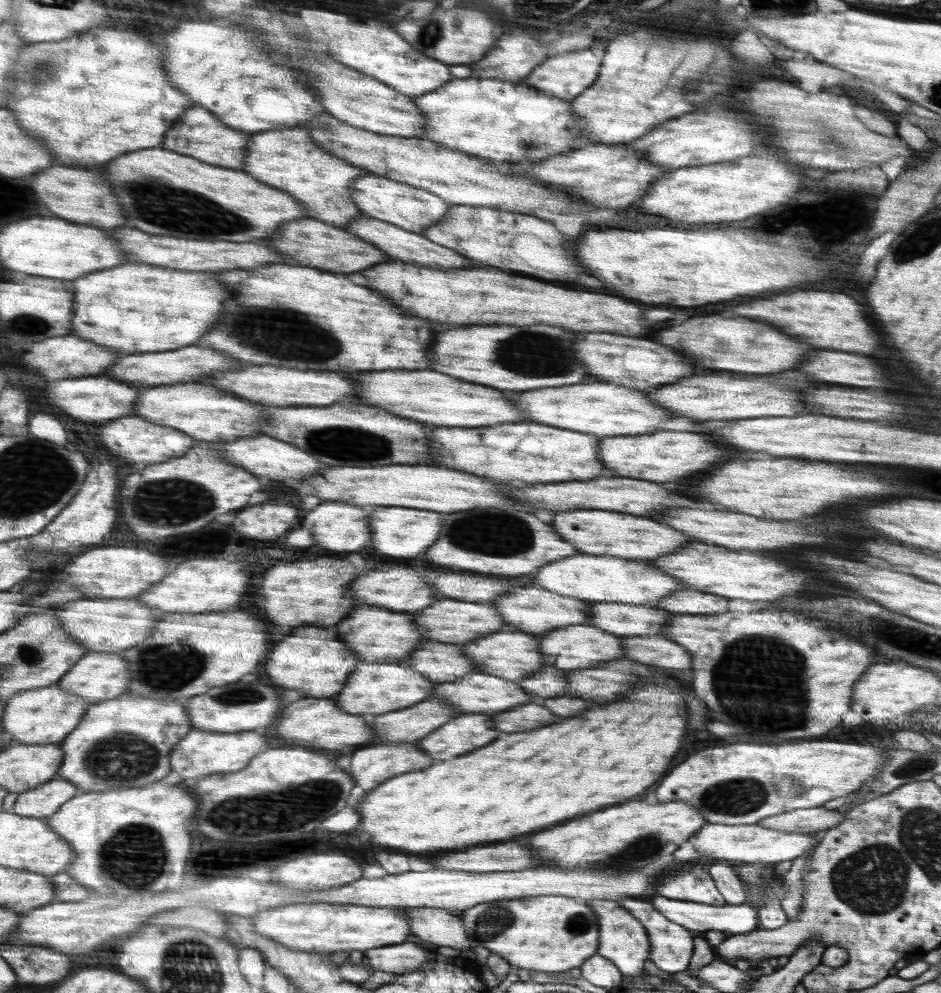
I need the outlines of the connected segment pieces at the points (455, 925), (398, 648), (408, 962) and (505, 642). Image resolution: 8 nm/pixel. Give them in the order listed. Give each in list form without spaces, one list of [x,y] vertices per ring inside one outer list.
[[[410,908],[410,924],[414,924],[414,935],[428,940],[436,946],[450,946],[471,955],[474,942],[468,942],[469,935],[464,930],[464,923],[446,909]]]
[[[362,606],[354,610],[354,616],[348,616],[344,624],[336,626],[338,632],[344,634],[344,640],[350,640],[354,648],[358,648],[358,656],[366,662],[386,662],[386,660],[398,660],[408,656],[414,648],[418,648],[424,638],[414,628],[414,616],[406,612],[392,612],[384,606]]]
[[[412,942],[392,944],[386,948],[374,948],[370,952],[364,952],[364,956],[376,970],[386,970],[396,974],[408,974],[408,972],[420,970],[426,962],[434,958],[430,952],[426,952],[424,948]]]
[[[496,632],[494,636],[486,636],[486,640],[474,640],[474,644],[466,644],[470,648],[470,656],[482,664],[482,672],[494,676],[506,676],[506,680],[524,680],[526,674],[534,674],[544,666],[540,640],[526,632]]]

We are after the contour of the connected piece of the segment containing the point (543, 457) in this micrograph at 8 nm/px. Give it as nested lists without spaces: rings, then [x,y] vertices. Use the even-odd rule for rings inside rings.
[[[522,422],[502,424],[498,428],[442,428],[434,448],[438,448],[438,464],[490,476],[494,480],[524,480],[524,482],[572,482],[592,480],[598,476],[616,476],[614,470],[604,468],[598,460],[598,436],[552,428],[548,424]],[[538,444],[538,458],[536,458]]]

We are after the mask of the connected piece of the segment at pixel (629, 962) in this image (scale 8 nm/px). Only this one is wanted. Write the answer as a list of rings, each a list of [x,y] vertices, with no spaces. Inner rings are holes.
[[[592,900],[588,904],[594,904],[594,912],[598,914],[598,924],[600,924],[600,944],[597,954],[608,958],[617,965],[621,974],[628,976],[646,975],[646,960],[650,956],[650,939],[646,927],[636,920],[628,909],[620,908],[620,904],[615,900]],[[598,908],[598,910],[596,910]]]

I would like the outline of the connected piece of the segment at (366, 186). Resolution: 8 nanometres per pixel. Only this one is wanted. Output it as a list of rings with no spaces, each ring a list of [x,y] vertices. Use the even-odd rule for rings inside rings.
[[[366,176],[366,180],[358,180],[358,192],[354,192],[354,200],[358,200],[362,208],[366,208],[368,216],[398,224],[400,228],[410,228],[410,232],[422,232],[424,228],[434,226],[448,212],[446,202],[436,194],[382,176]]]

